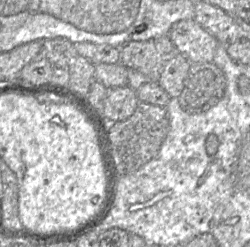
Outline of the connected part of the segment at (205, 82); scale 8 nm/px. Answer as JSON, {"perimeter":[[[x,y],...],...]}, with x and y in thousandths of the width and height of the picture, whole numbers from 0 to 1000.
{"perimeter":[[[852,251],[772,255],[712,409],[748,457],[812,457],[888,405],[904,356],[900,300],[868,263]]]}

